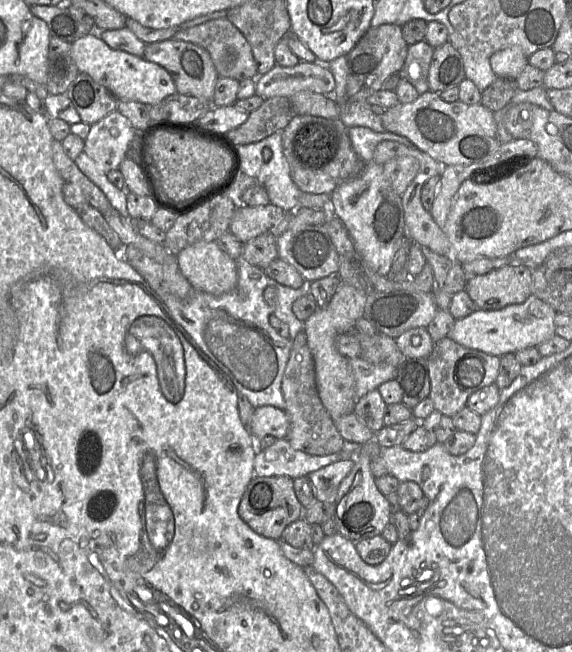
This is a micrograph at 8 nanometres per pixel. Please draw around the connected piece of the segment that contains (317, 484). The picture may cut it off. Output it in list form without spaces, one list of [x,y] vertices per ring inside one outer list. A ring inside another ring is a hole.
[[[353,459],[340,460],[309,474],[307,477],[312,483],[314,497],[323,503],[334,503],[341,481],[352,470],[354,463]]]

